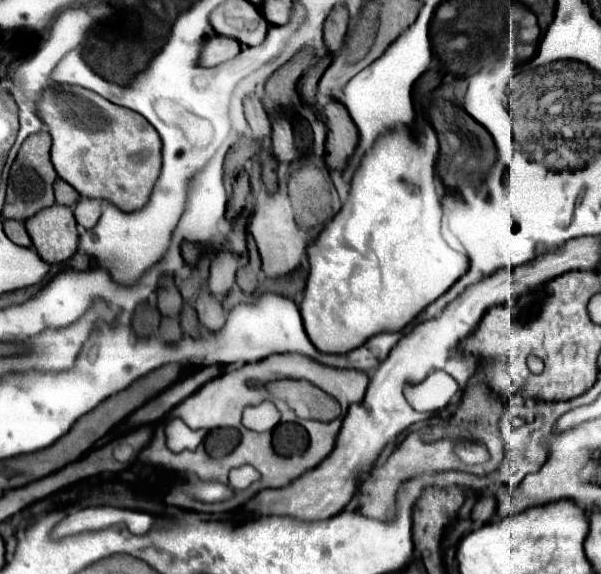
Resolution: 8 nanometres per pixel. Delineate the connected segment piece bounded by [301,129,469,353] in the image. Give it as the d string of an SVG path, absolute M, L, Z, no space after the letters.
M407 129L401 131L391 131L389 135L381 137L375 147L363 157L361 167L357 169L357 173L353 175L351 181L351 191L349 191L349 199L347 203L341 207L341 211L333 217L333 227L325 227L321 231L321 235L317 237L315 243L309 245L309 277L307 277L307 287L303 293L303 301L301 301L301 317L303 317L303 325L305 331L311 339L311 343L315 343L315 347L321 353L347 353L351 349L361 347L369 337L383 333L383 331L401 331L405 325L409 325L429 303L433 303L437 297L441 297L469 267L469 259L467 255L461 255L457 251L453 251L445 239L441 237L441 205L439 205L439 197L435 193L435 157L425 149L425 145L421 141L415 141L413 135Z

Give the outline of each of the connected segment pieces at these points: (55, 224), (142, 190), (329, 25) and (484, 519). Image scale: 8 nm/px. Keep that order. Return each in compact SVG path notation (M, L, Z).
M53 205L39 211L25 221L25 227L33 239L33 245L45 263L55 265L67 261L79 243L79 231L73 217L73 209Z
M69 85L61 87L61 91L55 87L47 89L39 115L53 137L51 161L63 181L73 185L83 197L105 199L125 213L147 205L161 173L161 139L147 119L89 89Z
M335 7L329 19L325 21L325 45L331 55L337 55L343 49L347 21L349 21L349 13L345 7Z
M489 495L479 497L477 503L475 503L475 507L473 507L473 511L471 511L473 525L481 527L481 525L489 523L493 519L493 515L495 515L495 509L497 509L497 503L495 503L493 497L489 497Z

